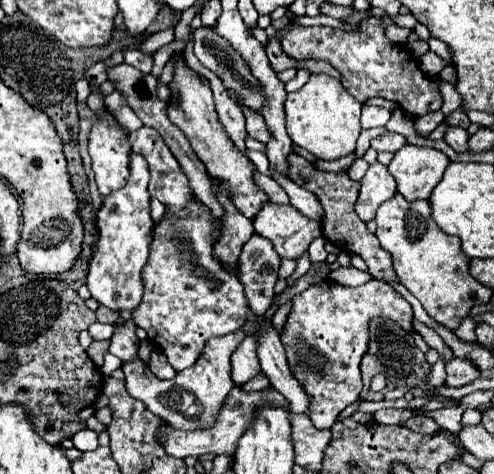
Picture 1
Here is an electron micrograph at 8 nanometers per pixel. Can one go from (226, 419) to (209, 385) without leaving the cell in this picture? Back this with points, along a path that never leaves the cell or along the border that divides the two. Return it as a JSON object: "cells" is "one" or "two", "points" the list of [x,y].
{"cells":"two","points":[[162,420],[166,420],[177,430],[191,431],[208,428],[213,425],[215,416],[219,413],[223,402],[234,385]]}

